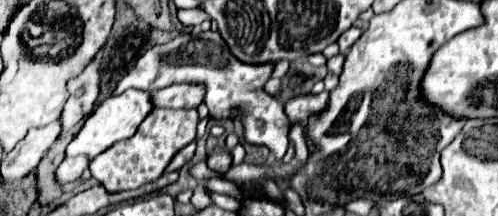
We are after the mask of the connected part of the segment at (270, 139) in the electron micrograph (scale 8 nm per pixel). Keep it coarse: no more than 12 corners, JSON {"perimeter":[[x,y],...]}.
{"perimeter":[[216,31],[154,45],[118,81],[204,83],[214,119],[280,161],[288,117],[262,87],[272,65],[234,59]]}

